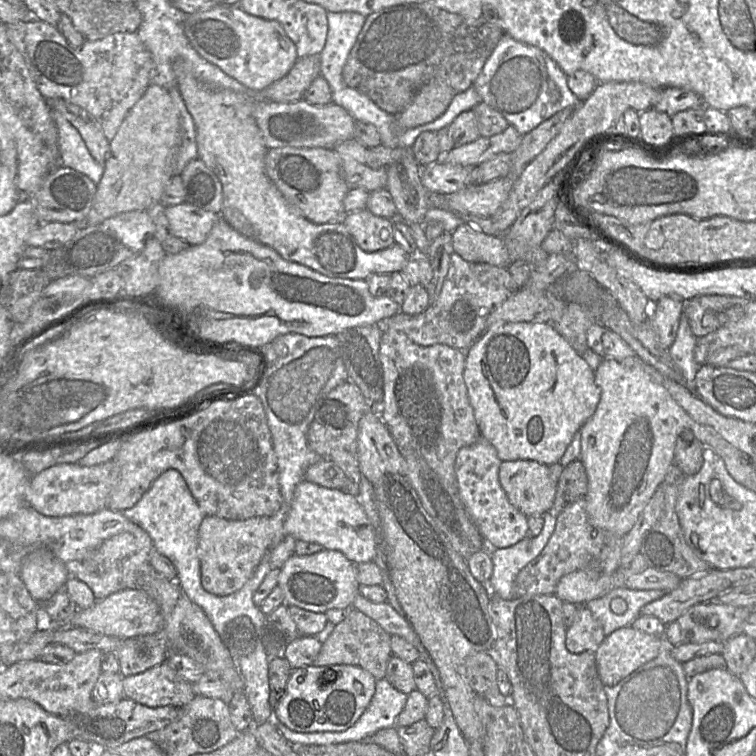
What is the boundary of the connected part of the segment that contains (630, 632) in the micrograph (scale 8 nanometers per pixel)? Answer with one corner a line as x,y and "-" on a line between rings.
631,625
606,636
595,654
603,685
614,686
627,675
654,659
663,644
661,636
645,633

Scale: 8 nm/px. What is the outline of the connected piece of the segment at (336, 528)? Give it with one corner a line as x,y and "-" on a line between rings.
304,479
295,488
290,512
284,523
286,535
336,550
353,564
372,562
376,556
376,532
358,497
342,490
325,488

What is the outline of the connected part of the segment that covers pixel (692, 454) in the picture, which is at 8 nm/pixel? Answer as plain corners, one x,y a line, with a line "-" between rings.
684,430
677,439
674,463
686,476
699,472
704,463
704,445
692,430

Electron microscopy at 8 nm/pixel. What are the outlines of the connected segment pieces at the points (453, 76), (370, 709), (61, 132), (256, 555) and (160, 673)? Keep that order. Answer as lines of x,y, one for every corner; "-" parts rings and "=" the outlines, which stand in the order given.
423,3
401,4
382,9
366,17
342,72
344,83
367,95
385,112
397,115
413,100
416,92
432,79
443,79
456,92
471,87
487,59
505,34
493,19
466,19
=
385,678
376,680
375,693
368,705
367,709
360,716
358,721
345,731
341,732
296,732
280,722
276,722
274,717
271,719
278,731
292,745
329,745
338,743
347,743
361,741
377,731
385,728
396,727
396,719
403,710
407,701
407,694
404,694
395,689
=
51,110
51,114
58,130
59,164
84,174
98,185
102,179
105,164
98,163
91,156
78,130
60,112
=
205,516
198,531
198,557
202,587
216,596
227,596
241,589
252,577
272,539
270,517
227,520
=
166,662
122,677
122,686
125,697
148,707
181,708
197,696
193,684
180,677

